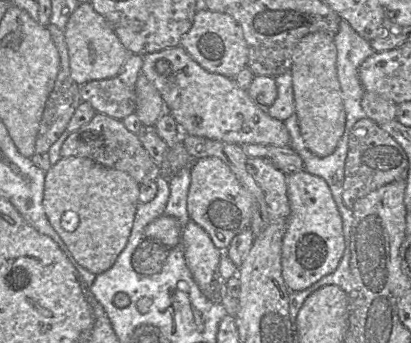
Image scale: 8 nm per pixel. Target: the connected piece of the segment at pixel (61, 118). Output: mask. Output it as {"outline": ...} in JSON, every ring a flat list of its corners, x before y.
{"outline":[[48,24,54,44,60,56,60,67,40,121,36,138,35,154,47,153,50,147,66,130,77,107,82,102,80,86,73,80,70,71,68,47,64,31]]}

